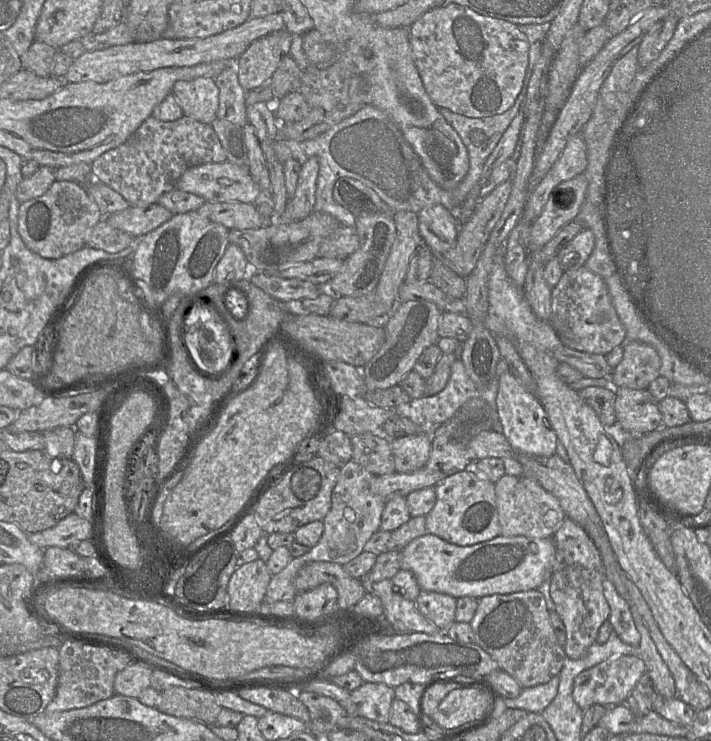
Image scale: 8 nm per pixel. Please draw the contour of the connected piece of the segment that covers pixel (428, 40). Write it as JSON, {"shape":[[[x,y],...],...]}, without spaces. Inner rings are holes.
{"shape":[[[450,3],[420,16],[408,28],[408,35],[414,63],[435,106],[470,118],[484,118],[502,114],[513,105],[521,90],[529,51],[527,37],[516,24],[483,16],[468,7]]]}

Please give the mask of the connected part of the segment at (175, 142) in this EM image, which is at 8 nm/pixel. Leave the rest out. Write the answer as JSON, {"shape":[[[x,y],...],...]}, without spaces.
{"shape":[[[151,115],[123,144],[106,151],[91,163],[91,179],[112,188],[130,206],[148,206],[157,203],[162,194],[174,189],[177,180],[190,167],[225,161],[226,152],[210,124],[201,123],[185,115],[170,122],[160,121]]]}

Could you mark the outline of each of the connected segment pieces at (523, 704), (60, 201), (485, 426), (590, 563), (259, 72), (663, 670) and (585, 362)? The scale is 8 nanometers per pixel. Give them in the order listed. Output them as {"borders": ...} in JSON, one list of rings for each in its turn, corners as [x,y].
{"borders":[[[[554,676],[549,682],[533,687],[523,688],[516,698],[504,698],[507,708],[518,708],[527,712],[541,713],[555,698],[560,677]]],[[[55,180],[45,194],[21,203],[18,232],[31,251],[45,259],[58,259],[86,246],[90,231],[103,217],[83,184]]],[[[479,397],[468,400],[449,420],[433,430],[430,455],[425,469],[427,471],[441,472],[445,476],[466,470],[469,464],[476,461],[470,457],[468,442],[483,431],[495,430],[497,422],[498,412],[496,405],[489,405]]],[[[566,517],[552,537],[556,547],[555,570],[550,577],[550,595],[566,629],[566,657],[579,659],[596,642],[600,626],[609,618],[610,606],[603,593],[605,570],[599,550],[587,532]]],[[[286,30],[276,31],[254,41],[237,58],[235,69],[246,92],[269,82],[281,60],[290,55],[291,40]]],[[[631,607],[631,612],[640,633],[638,656],[643,660],[646,672],[650,676],[656,692],[666,698],[678,697],[673,676],[658,652],[636,607]]],[[[560,344],[554,356],[560,363],[569,364],[586,378],[609,378],[612,372],[605,356],[601,354],[581,352]]]]}

